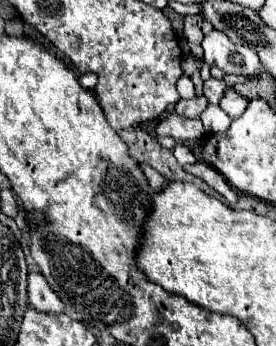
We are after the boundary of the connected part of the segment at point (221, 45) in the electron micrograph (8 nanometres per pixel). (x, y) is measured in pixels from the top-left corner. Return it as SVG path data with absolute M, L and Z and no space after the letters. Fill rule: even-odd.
M212 31L202 41L204 61L210 67L218 67L228 75L256 77L260 71L260 59L248 45L232 43L222 31Z

